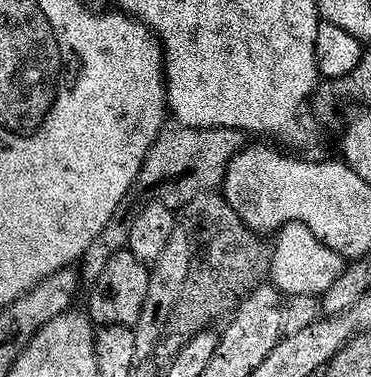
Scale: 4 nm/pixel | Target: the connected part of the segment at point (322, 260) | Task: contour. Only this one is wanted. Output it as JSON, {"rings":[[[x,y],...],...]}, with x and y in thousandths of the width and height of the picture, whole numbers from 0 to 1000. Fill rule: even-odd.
{"rings":[[[782,589],[755,607],[739,637],[728,753],[768,788],[852,785],[863,790],[879,769],[889,769],[889,759],[900,759],[900,748],[911,748],[930,708],[927,682],[889,663],[889,653],[871,647],[814,589]]]}

